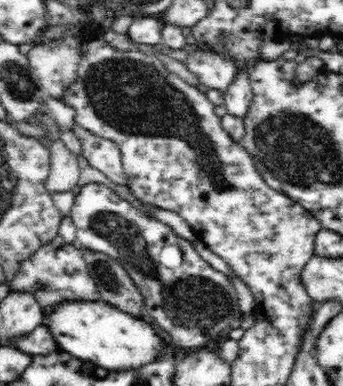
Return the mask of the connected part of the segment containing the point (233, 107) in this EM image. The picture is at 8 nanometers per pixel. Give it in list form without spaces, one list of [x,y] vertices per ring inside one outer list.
[[[237,65],[237,68],[234,78],[227,87],[229,91],[224,93],[224,105],[230,115],[244,119],[252,101],[252,86],[245,68],[241,65]]]

